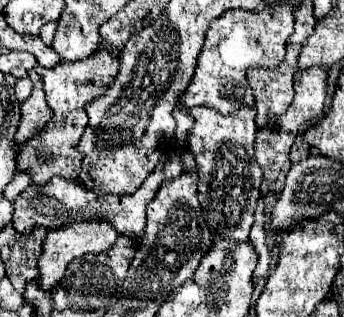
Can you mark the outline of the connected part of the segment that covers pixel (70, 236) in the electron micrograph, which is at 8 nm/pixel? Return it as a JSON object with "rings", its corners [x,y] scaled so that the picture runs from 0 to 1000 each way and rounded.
{"rings":[[[203,703],[192,716],[174,716],[174,722],[157,722],[157,729],[140,729],[140,748],[128,754],[128,773],[122,773],[122,804],[116,804],[116,823],[110,823],[110,899],[116,912],[128,912],[140,931],[157,924],[157,905],[174,893],[174,880],[186,874],[186,855],[192,855],[192,836],[221,817],[221,811],[238,811],[250,798],[291,798],[291,792],[314,792],[331,760],[337,760],[343,735],[331,729],[331,716],[320,703]]]}

